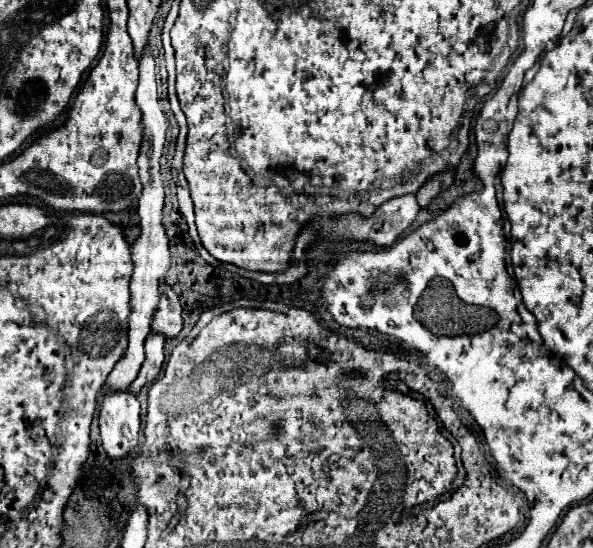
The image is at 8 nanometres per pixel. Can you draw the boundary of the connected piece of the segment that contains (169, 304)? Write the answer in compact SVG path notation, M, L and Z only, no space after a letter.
M166 283L160 285L160 309L156 311L152 331L154 335L164 335L166 339L176 339L182 331L182 307L178 295Z

